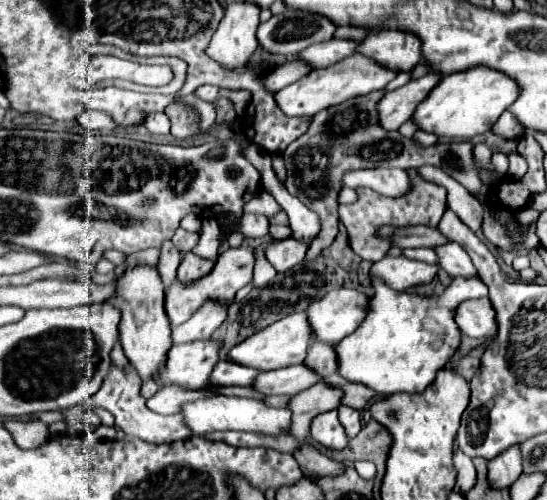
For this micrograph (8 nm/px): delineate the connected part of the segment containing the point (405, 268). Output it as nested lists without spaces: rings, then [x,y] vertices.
[[[386,256],[380,262],[374,262],[370,268],[370,278],[384,280],[386,286],[390,286],[396,292],[406,292],[414,286],[430,284],[438,274],[436,264],[426,262],[414,262],[404,256]]]

